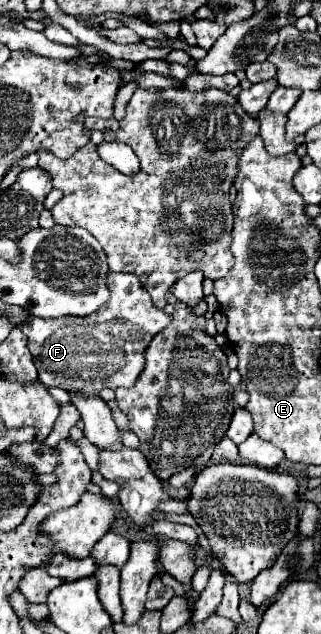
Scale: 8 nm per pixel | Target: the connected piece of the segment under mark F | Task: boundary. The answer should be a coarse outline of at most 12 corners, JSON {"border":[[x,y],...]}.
{"border":[[134,274],[88,318],[22,324],[44,386],[134,386],[172,322]]}

